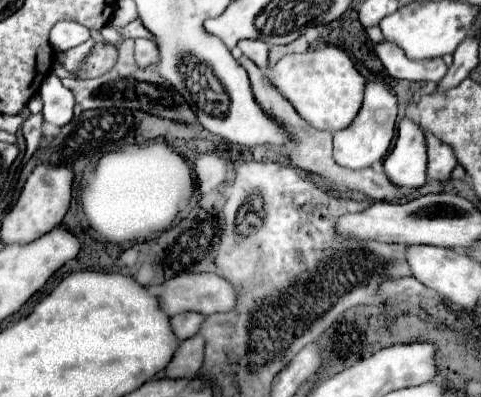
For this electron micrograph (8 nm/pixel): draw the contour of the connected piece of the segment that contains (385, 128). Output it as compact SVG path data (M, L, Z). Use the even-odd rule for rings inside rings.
M367 82L365 88L365 100L363 106L353 120L353 126L335 132L333 136L333 156L335 162L351 168L351 170L363 170L373 166L375 162L381 162L387 156L387 150L393 140L393 130L395 130L395 120L397 120L397 98L379 82Z

